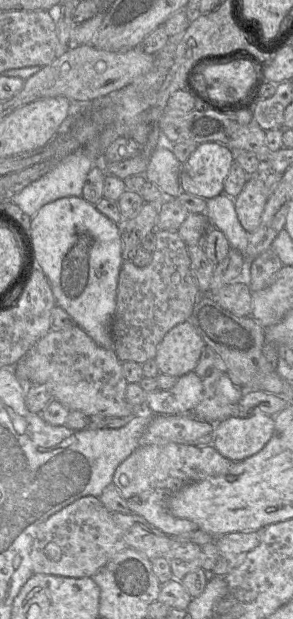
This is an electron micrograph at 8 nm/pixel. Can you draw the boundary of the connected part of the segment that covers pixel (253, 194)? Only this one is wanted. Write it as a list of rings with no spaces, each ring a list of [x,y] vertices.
[[[263,174],[250,176],[240,194],[234,199],[235,209],[244,229],[251,233],[260,224],[267,202]]]

